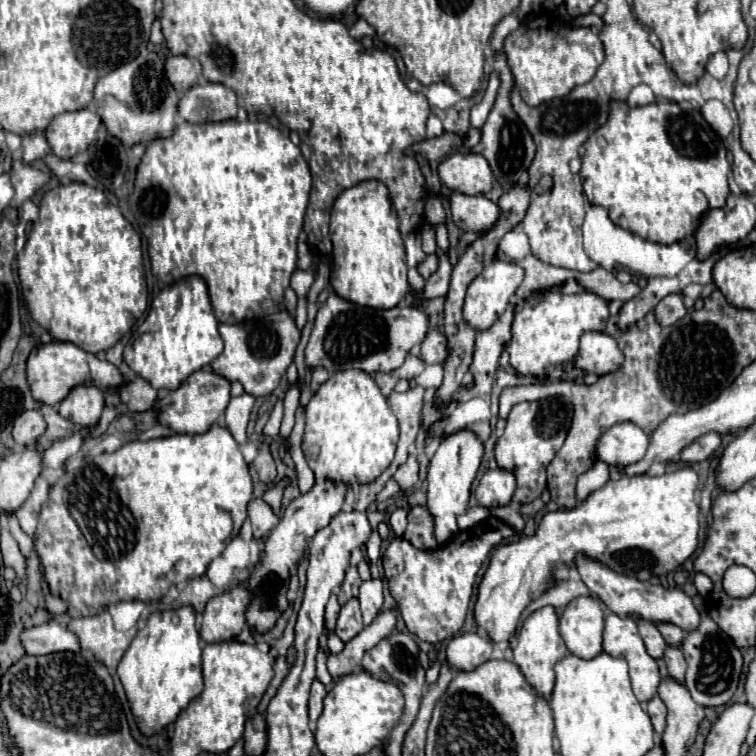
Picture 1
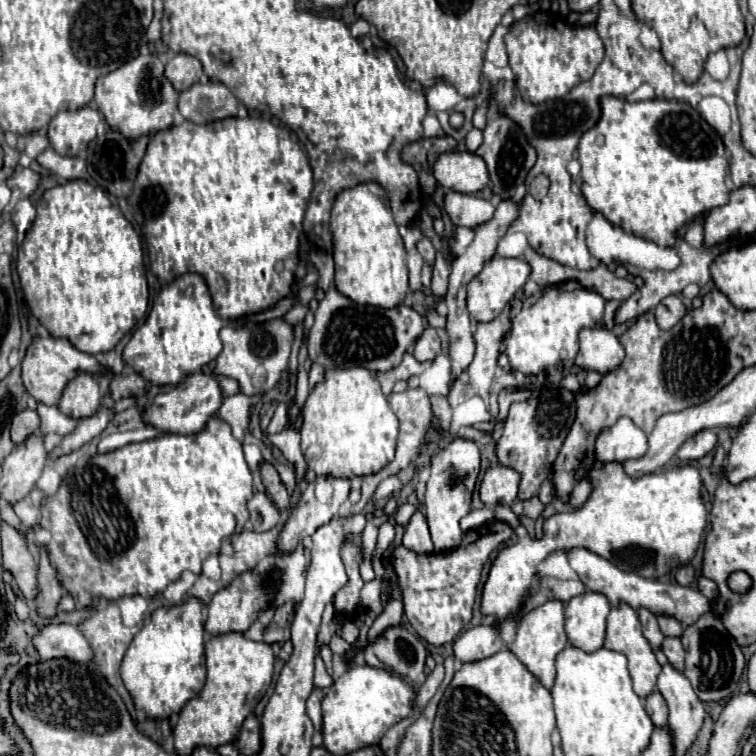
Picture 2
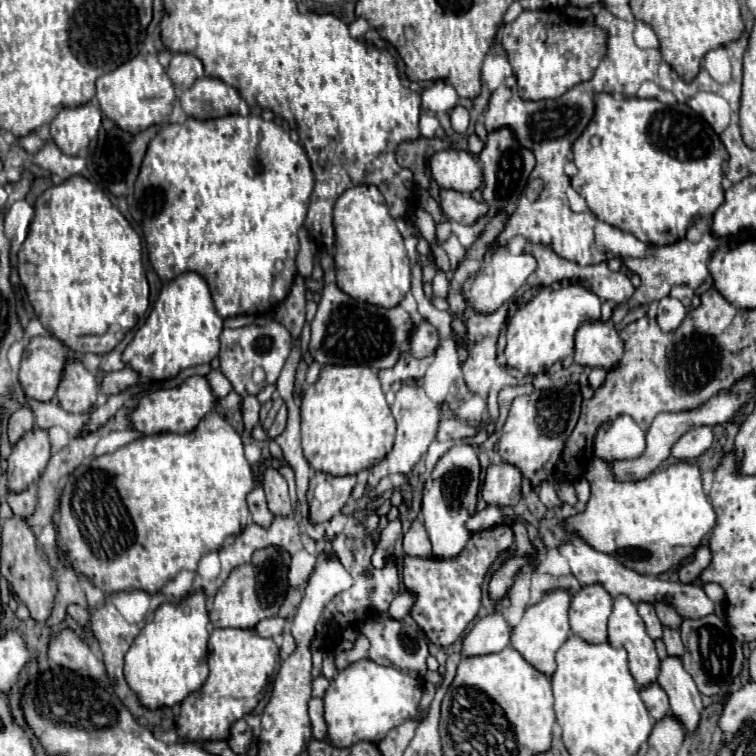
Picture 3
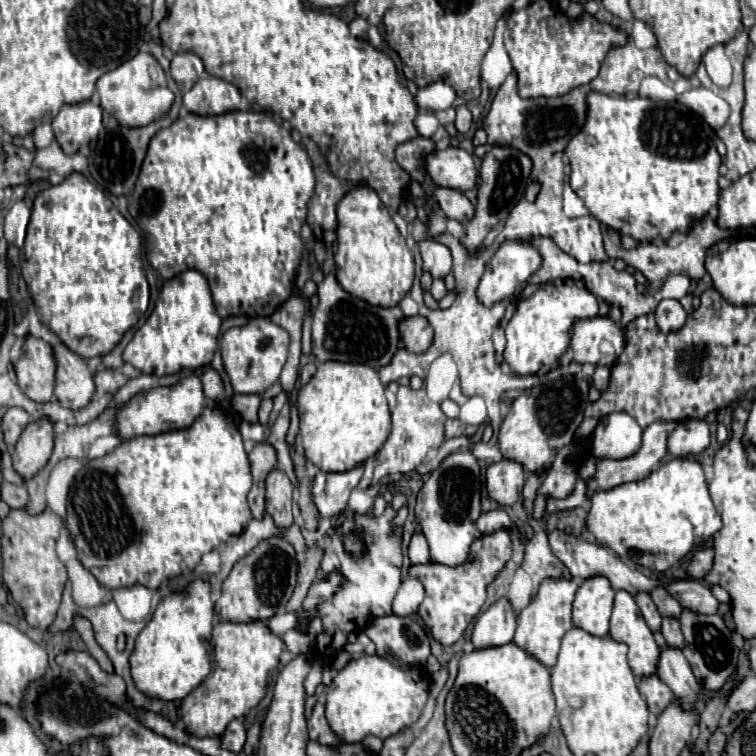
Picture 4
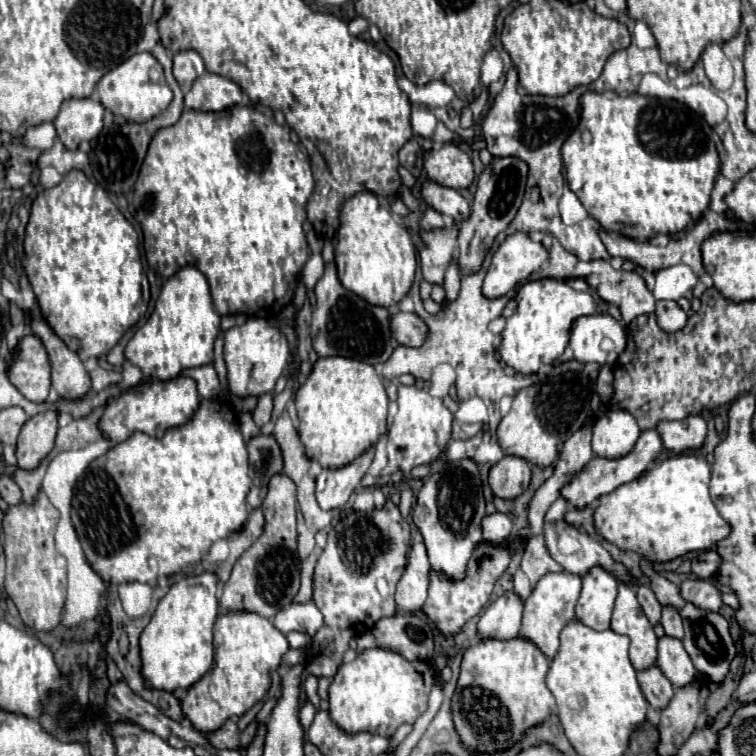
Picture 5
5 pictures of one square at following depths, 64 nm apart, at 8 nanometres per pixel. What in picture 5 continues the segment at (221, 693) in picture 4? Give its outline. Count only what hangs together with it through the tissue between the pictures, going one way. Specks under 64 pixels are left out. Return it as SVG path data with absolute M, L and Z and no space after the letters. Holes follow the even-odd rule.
M224 612L214 624L214 668L198 680L182 698L182 712L192 722L192 726L202 734L212 734L220 728L228 718L246 714L256 702L260 702L270 688L270 674L278 670L282 656L290 650L288 640L282 632L274 628L274 624L252 612Z

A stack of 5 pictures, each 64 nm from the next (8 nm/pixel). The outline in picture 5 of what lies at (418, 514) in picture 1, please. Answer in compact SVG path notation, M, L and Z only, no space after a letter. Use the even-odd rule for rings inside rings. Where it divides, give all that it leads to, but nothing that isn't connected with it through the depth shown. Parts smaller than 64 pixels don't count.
M416 542L408 554L408 566L398 582L396 608L398 612L418 612L426 600L428 592L428 556L424 542Z

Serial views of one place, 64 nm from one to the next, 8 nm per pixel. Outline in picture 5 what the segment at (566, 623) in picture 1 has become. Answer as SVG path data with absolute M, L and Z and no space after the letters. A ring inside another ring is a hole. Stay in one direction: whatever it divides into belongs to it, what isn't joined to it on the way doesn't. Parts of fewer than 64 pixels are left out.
M594 566L586 576L582 576L582 592L576 604L576 618L592 630L608 630L616 592L616 578L600 566Z

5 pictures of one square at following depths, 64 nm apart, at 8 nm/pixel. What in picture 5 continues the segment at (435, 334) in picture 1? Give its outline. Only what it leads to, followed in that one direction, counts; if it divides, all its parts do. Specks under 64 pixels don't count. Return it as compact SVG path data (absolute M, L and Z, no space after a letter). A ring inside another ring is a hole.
M396 312L392 316L392 336L402 344L402 346L412 346L418 348L426 342L428 336L428 326L424 320L416 314L406 314L406 312Z

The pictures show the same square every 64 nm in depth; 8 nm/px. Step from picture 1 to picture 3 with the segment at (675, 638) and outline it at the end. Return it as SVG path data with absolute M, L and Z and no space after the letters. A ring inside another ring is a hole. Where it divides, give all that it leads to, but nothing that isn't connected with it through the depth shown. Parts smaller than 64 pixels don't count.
M656 602L656 604L654 604L654 608L656 608L656 614L660 616L662 626L666 626L666 628L676 628L676 630L680 628L682 618L678 616L678 612L676 612L672 606L662 604L662 602Z

